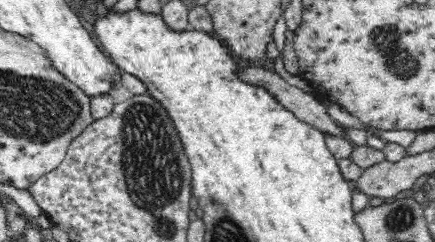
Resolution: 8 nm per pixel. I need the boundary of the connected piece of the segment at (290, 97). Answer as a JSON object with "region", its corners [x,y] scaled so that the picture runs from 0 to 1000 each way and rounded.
{"region":[[[559,277],[547,322],[575,355],[598,355],[667,455],[690,500],[722,521],[729,537],[793,570],[786,521],[761,488],[743,430],[715,388],[662,347],[641,306],[605,281]]]}

